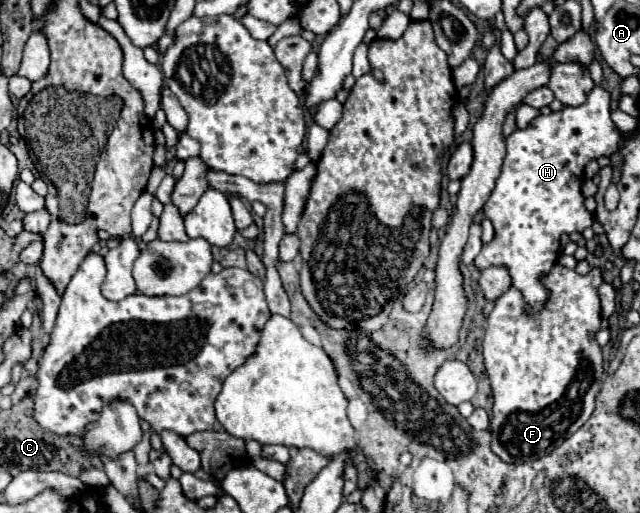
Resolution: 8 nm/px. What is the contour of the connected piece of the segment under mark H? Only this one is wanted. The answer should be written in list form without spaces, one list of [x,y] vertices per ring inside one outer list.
[[[594,87],[586,101],[578,107],[564,105],[560,111],[552,111],[550,115],[538,115],[526,129],[516,129],[510,137],[506,137],[506,157],[502,165],[502,173],[496,179],[496,187],[492,189],[490,199],[484,205],[484,215],[494,225],[494,239],[490,245],[484,245],[480,255],[474,259],[476,267],[486,269],[492,265],[504,265],[512,275],[512,285],[522,291],[528,311],[536,311],[548,299],[546,287],[540,283],[540,275],[548,273],[558,259],[560,235],[562,233],[580,233],[592,225],[594,215],[584,207],[584,197],[572,193],[572,177],[582,179],[586,163],[598,157],[610,157],[618,149],[620,131],[610,119],[610,93],[602,87]]]

